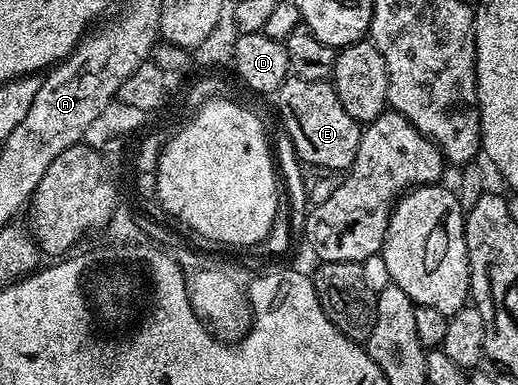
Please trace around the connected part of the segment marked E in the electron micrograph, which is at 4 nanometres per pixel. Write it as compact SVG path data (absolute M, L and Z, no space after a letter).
M291 75L277 92L277 99L279 99L279 117L283 120L282 132L287 133L292 140L296 155L304 166L316 165L319 169L340 169L340 171L350 169L357 155L361 125L353 119L353 115L349 115L349 111L345 111L330 80L306 81Z

